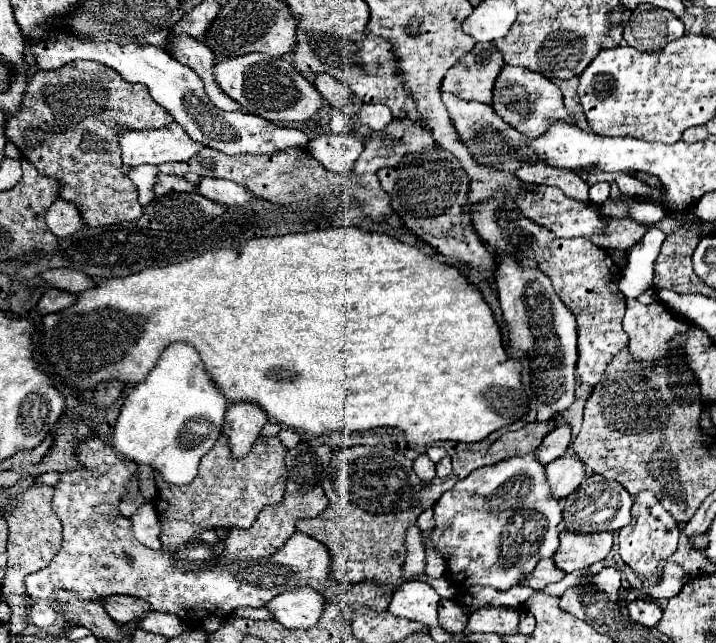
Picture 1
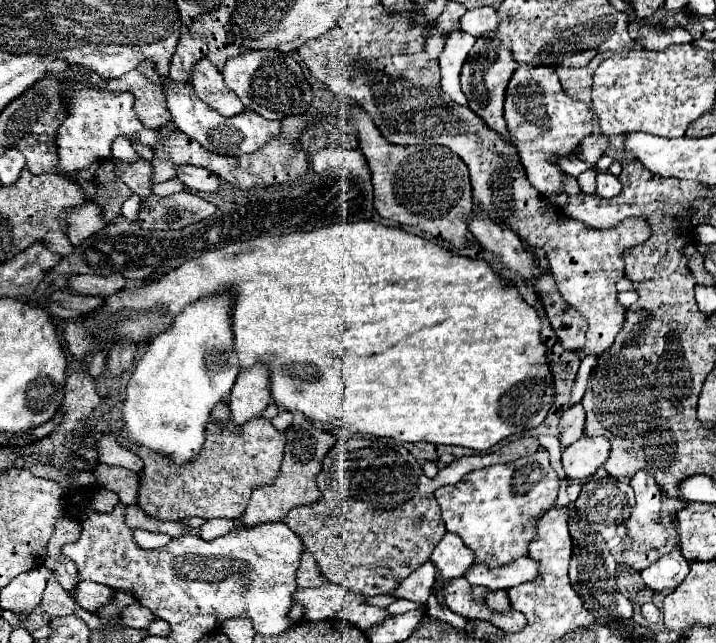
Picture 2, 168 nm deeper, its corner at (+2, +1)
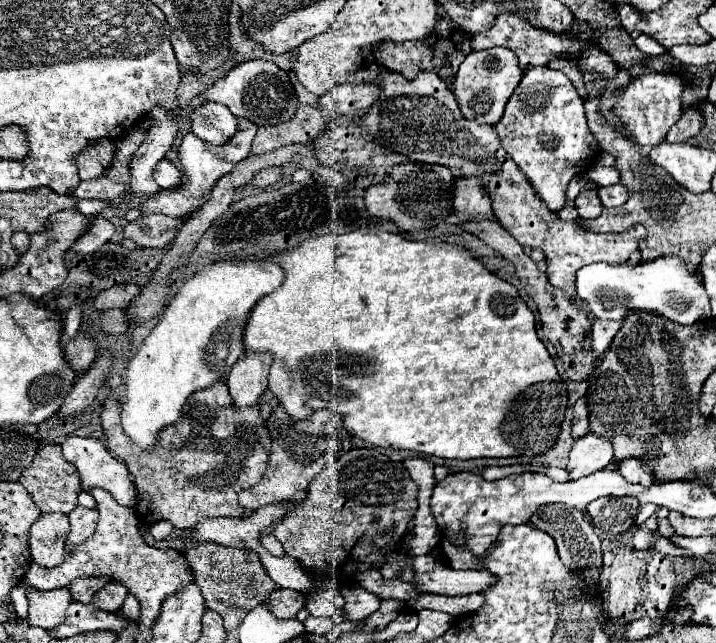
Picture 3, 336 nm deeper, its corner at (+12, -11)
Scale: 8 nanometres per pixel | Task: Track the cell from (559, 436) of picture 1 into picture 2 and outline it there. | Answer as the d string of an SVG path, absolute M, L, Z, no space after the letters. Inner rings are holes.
M572 404L560 420L560 442L562 446L570 446L572 442L576 442L582 434L584 434L584 420L586 420L586 412L582 404Z

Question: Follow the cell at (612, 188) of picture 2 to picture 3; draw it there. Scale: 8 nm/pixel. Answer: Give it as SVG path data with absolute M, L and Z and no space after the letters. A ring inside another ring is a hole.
M622 184L604 186L604 188L598 188L598 198L600 198L604 208L616 208L616 206L622 206L626 202L628 190Z

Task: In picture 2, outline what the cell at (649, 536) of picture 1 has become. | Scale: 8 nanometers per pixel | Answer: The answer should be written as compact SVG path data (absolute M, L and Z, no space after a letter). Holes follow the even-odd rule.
M638 470L634 478L630 478L630 486L636 494L636 506L628 518L632 548L638 552L662 548L666 544L668 532L660 524L660 486L646 470Z

